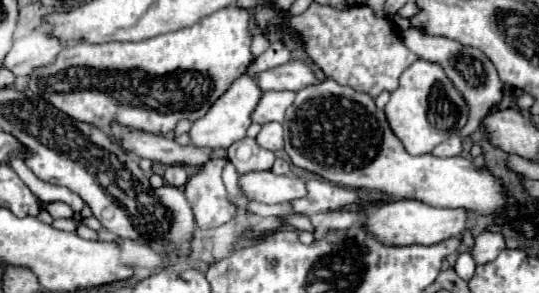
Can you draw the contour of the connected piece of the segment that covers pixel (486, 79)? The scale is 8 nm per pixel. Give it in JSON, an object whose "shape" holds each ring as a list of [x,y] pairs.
{"shape":[[[415,28],[397,32],[397,34],[399,34],[401,42],[403,42],[411,52],[415,52],[417,56],[427,58],[427,60],[431,60],[431,62],[439,62],[439,64],[447,70],[447,76],[455,82],[457,90],[463,94],[463,98],[465,98],[467,104],[469,104],[471,114],[469,114],[467,126],[461,130],[461,134],[463,134],[463,136],[471,136],[473,130],[479,128],[481,120],[483,120],[495,106],[499,106],[501,100],[503,100],[503,82],[499,80],[493,62],[491,62],[481,50],[463,46],[463,44],[459,44],[459,42],[455,42],[455,40],[449,40],[449,38],[443,38],[443,36],[421,34],[421,32],[415,30]]]}

